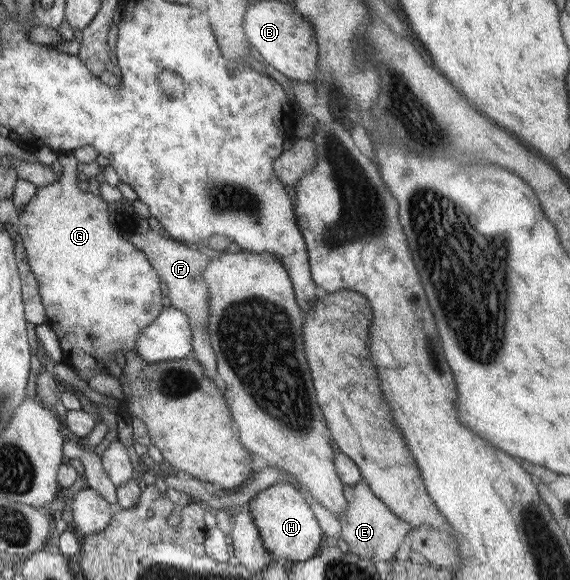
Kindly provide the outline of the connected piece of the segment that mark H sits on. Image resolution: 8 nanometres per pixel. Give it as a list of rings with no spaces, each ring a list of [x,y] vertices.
[[[276,482],[249,501],[249,514],[262,547],[275,559],[302,562],[314,557],[325,543],[323,532],[310,511],[309,503],[290,483]]]

